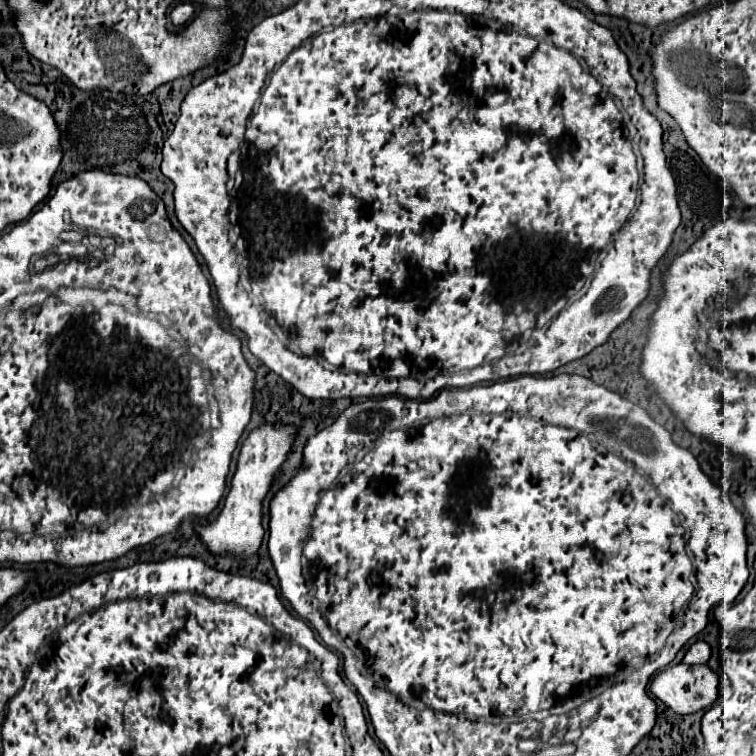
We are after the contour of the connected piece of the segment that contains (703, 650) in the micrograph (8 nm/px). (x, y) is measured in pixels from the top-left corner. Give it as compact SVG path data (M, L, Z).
M699 640L699 642L691 644L691 648L687 650L683 662L685 662L685 664L707 664L709 654L711 654L709 644L705 644L703 640Z

